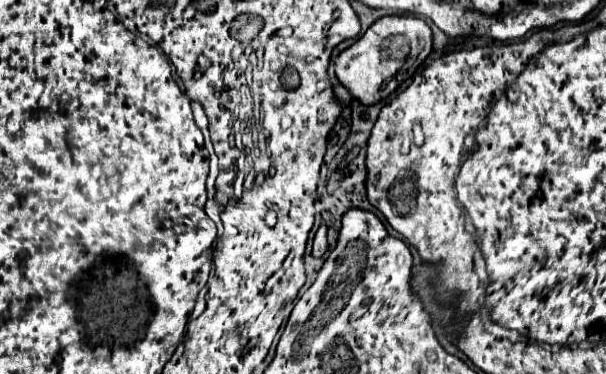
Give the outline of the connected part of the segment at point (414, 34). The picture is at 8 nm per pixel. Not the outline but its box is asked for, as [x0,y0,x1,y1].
[335,16,433,106]

